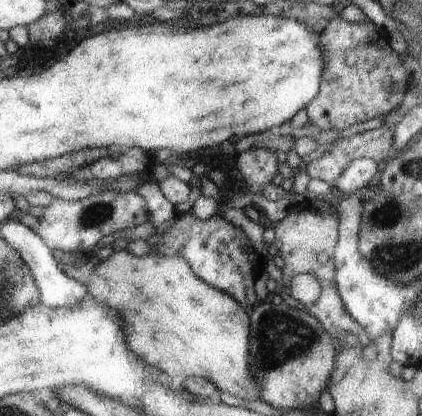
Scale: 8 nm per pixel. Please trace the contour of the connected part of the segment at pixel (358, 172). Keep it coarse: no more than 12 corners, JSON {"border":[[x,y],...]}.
{"border":[[352,159],[336,179],[342,194],[374,182],[379,164]]}

